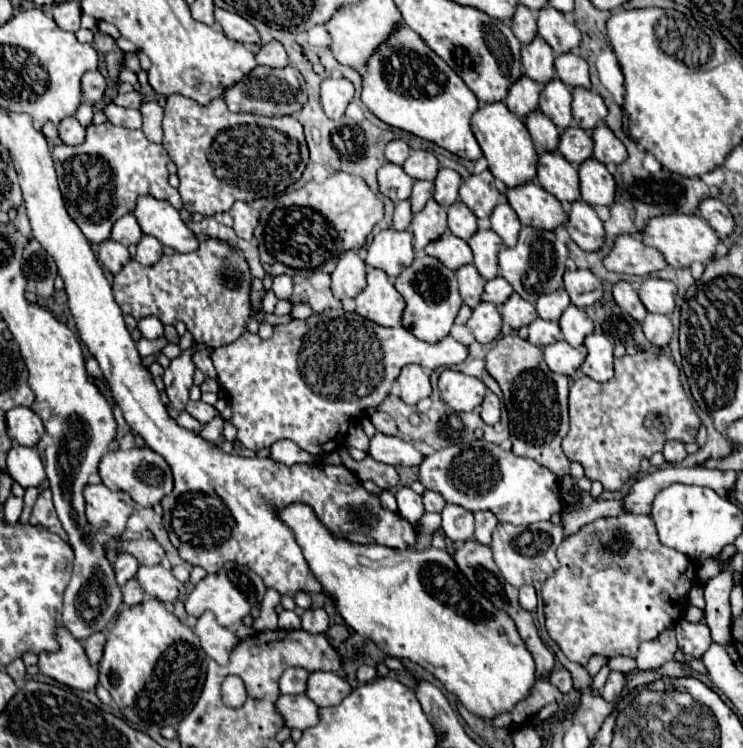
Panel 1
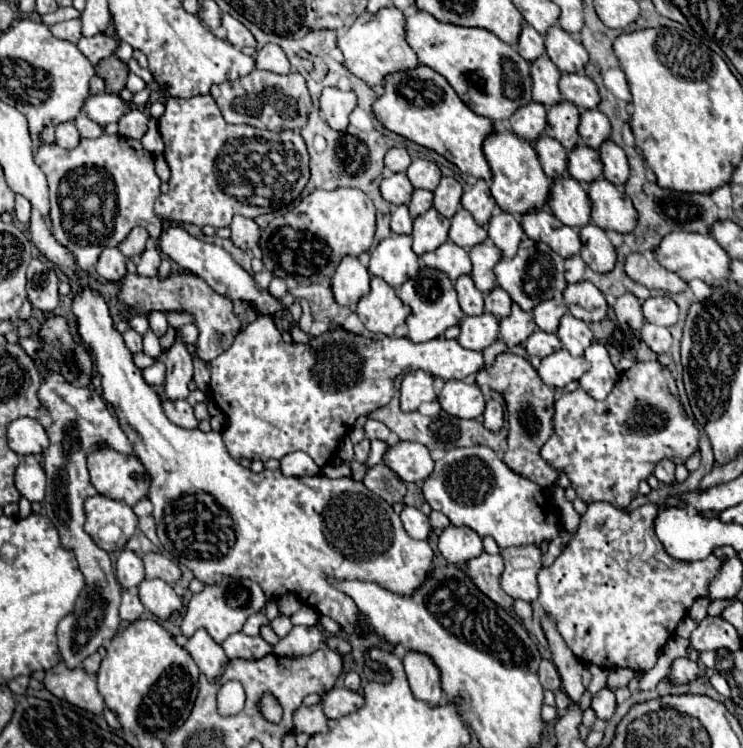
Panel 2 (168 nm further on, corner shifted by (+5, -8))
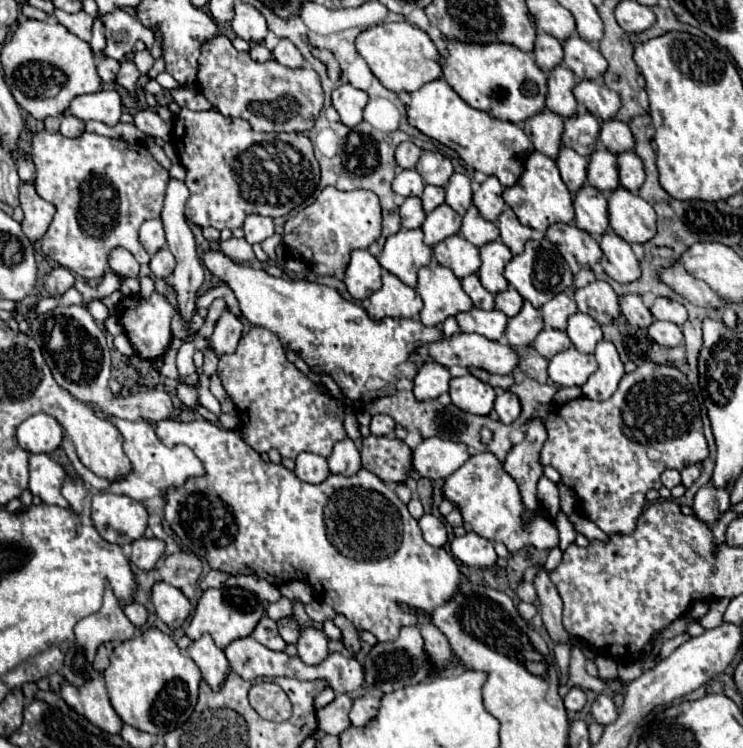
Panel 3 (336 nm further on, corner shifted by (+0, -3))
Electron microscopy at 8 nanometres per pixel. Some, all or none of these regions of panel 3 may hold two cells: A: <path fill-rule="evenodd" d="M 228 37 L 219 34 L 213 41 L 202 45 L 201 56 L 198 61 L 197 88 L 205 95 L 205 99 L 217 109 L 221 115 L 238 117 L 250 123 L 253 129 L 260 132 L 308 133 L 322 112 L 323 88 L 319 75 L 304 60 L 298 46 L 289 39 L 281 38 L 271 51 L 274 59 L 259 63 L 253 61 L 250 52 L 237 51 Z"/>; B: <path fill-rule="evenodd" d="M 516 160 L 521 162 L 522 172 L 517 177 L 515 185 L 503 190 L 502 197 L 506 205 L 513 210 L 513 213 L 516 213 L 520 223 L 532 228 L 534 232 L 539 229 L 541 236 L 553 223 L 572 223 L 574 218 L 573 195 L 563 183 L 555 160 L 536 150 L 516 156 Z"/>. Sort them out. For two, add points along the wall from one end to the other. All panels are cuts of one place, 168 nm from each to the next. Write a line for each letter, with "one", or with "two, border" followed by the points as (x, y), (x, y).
A: two, border (273, 60), (291, 68), (306, 63)
B: one

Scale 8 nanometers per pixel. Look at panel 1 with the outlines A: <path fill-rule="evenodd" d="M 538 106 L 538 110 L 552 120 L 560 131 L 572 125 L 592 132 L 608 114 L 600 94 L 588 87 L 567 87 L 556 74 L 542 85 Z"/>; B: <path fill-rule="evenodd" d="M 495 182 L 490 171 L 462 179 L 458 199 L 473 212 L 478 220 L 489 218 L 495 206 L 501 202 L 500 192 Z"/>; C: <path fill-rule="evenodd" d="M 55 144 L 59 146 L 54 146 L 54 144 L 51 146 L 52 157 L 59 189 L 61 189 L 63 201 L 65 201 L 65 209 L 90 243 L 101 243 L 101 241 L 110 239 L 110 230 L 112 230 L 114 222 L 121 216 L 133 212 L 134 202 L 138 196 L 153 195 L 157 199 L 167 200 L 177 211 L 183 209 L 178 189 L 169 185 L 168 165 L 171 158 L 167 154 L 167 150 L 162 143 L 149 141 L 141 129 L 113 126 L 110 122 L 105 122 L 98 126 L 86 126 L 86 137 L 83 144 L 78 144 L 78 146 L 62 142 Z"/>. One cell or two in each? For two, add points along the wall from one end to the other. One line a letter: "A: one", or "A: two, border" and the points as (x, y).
A: two, border (571, 88), (570, 111), (572, 124)
B: one
C: one

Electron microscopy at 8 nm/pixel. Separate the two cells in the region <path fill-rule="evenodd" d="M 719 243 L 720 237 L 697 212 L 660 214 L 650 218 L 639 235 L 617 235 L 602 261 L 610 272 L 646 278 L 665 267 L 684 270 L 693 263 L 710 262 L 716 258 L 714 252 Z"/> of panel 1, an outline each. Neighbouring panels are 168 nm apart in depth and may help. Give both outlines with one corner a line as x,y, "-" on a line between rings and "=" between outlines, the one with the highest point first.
697,212
693,214
660,214
650,218
639,237
645,246
661,253
668,267
680,270
689,269
693,263
714,260
716,258
715,249
721,243
721,239
715,230
=
619,234
602,260
605,269
623,275
646,278
668,267
661,253
643,244
639,235

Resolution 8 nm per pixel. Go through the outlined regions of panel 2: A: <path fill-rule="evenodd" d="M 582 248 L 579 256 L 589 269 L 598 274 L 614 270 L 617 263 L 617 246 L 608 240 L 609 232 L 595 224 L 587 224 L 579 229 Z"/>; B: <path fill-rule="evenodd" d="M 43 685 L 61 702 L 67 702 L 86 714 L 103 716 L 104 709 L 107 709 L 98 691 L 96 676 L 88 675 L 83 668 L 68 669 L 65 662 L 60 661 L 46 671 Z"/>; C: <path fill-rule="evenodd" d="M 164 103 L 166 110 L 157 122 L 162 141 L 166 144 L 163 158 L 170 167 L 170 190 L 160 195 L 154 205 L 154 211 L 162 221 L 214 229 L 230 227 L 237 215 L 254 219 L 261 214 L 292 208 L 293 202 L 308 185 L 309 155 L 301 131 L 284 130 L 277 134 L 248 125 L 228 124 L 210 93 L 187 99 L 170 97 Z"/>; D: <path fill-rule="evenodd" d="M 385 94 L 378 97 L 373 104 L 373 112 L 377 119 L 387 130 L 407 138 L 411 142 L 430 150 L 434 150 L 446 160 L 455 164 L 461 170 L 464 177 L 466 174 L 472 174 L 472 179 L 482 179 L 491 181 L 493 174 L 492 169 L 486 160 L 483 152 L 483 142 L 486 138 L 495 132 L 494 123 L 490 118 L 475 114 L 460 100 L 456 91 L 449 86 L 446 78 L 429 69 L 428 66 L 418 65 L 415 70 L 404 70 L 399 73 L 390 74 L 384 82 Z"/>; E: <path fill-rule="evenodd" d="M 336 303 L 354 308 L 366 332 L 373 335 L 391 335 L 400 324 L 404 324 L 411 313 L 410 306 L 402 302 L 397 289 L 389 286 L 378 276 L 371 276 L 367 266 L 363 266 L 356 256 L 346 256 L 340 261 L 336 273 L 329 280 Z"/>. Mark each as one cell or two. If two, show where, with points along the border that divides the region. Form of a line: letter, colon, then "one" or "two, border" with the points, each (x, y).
A: one
B: one
C: one
D: one
E: two, border (372, 276), (368, 292), (354, 307)

